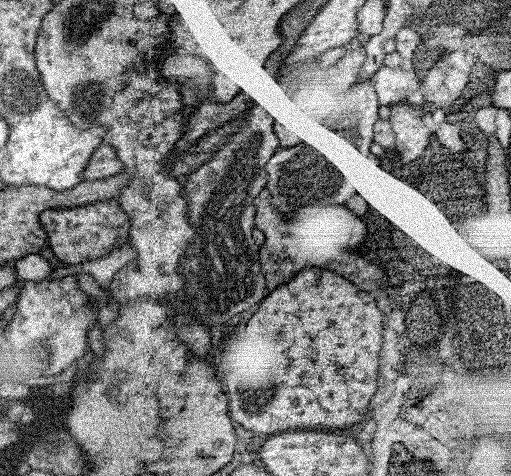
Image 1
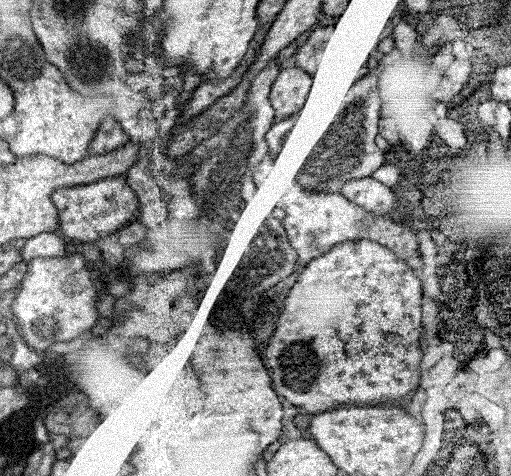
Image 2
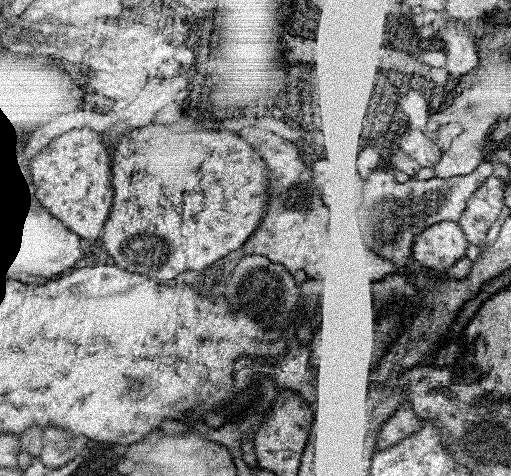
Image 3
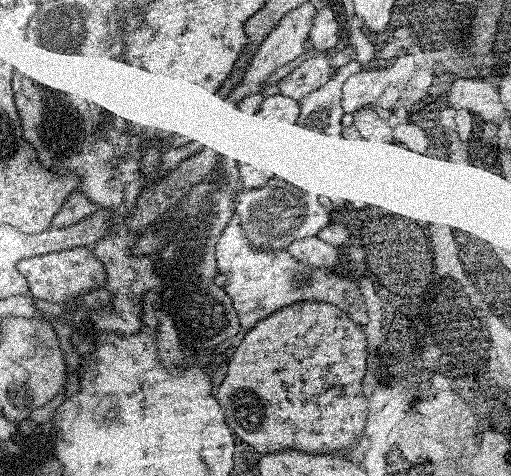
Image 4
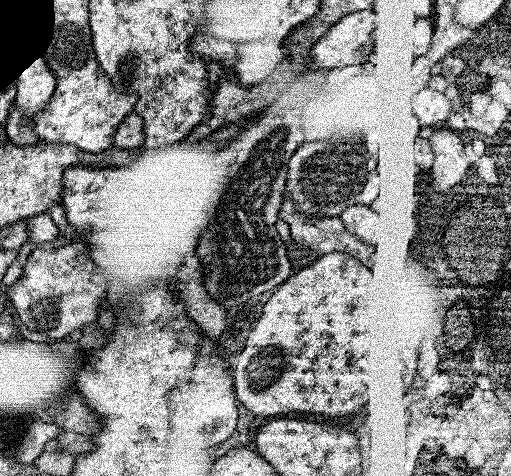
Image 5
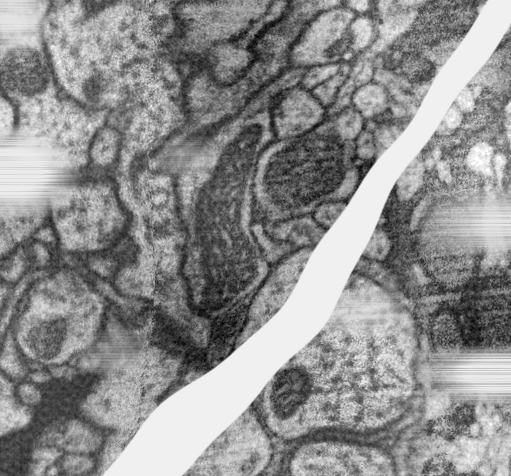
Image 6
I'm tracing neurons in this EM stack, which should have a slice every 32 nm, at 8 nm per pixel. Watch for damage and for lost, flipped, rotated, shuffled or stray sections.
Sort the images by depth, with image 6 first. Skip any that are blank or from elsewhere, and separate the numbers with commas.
6, 5, 1, 2, 4, 3

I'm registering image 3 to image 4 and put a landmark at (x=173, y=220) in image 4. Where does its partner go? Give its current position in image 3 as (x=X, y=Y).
(x=390, y=328)

